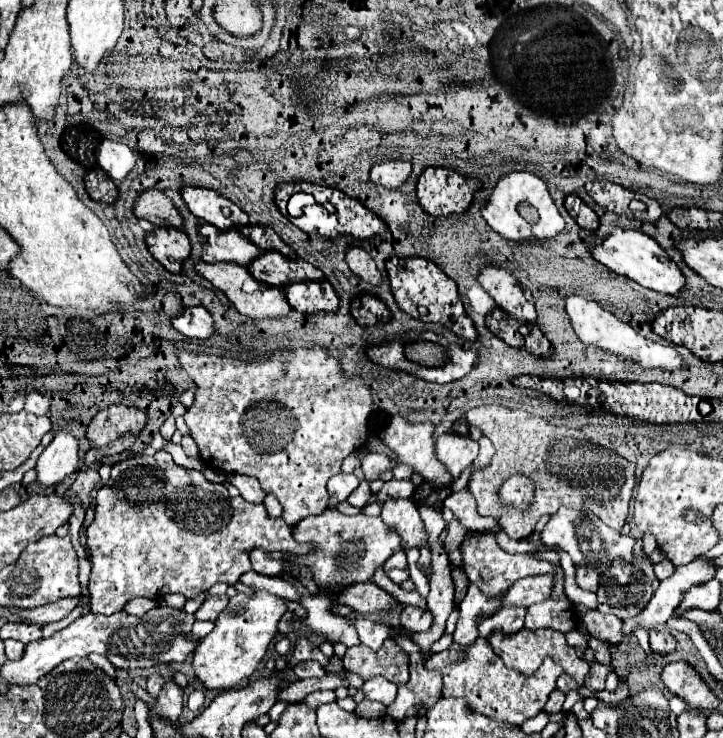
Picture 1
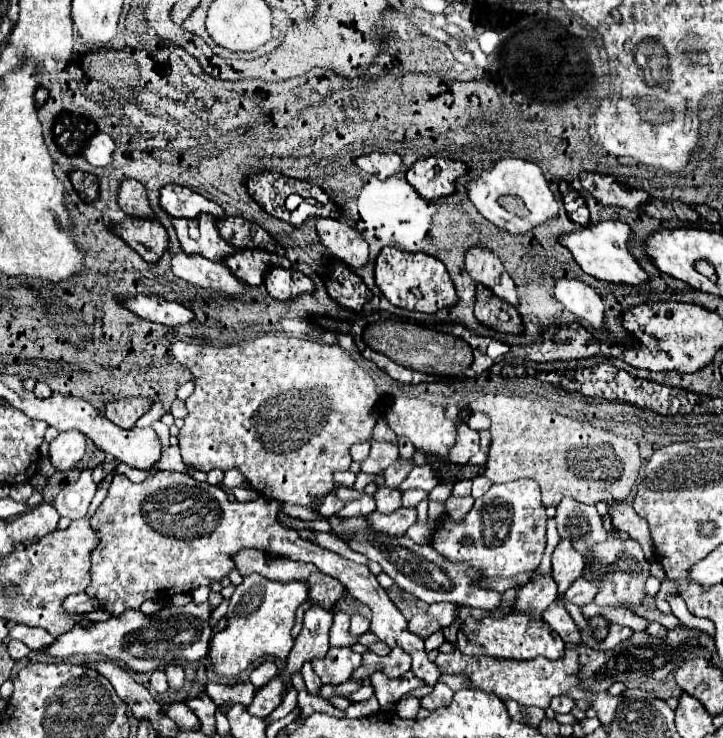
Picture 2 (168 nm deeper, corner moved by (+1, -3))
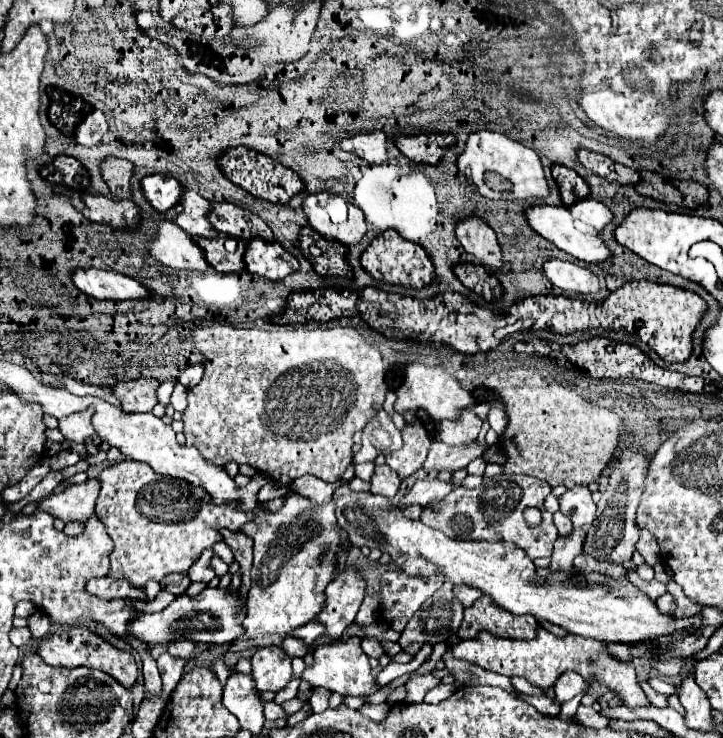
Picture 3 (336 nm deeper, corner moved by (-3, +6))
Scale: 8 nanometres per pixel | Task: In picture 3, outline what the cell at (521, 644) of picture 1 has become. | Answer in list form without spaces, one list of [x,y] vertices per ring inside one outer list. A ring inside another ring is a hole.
[[[479,597],[471,607],[465,609],[465,617],[457,635],[461,639],[477,639],[481,631],[487,631],[503,639],[529,641],[535,639],[539,629],[541,625],[535,617],[507,613],[497,605],[491,605],[487,597]]]

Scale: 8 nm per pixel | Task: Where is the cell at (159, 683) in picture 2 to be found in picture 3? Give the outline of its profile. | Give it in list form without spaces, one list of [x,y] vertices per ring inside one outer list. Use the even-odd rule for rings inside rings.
[[[165,653],[165,655],[161,655],[161,657],[157,659],[157,667],[159,667],[159,673],[161,673],[161,677],[163,677],[163,691],[165,691],[167,695],[171,695],[171,693],[177,689],[185,665],[187,665],[187,661],[175,659],[175,657],[171,657],[169,653]]]

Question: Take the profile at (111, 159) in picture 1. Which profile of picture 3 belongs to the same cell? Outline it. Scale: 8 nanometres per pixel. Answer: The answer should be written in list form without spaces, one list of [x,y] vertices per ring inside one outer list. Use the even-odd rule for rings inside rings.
[[[101,111],[89,113],[81,123],[79,129],[75,129],[75,141],[85,147],[101,145],[103,135],[109,131],[109,123]]]

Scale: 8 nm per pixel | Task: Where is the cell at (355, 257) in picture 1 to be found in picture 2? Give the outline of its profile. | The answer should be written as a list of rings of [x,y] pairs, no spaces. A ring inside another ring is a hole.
[[[315,218],[319,242],[327,248],[327,252],[351,268],[359,268],[367,264],[367,242],[359,234],[359,230],[351,228],[343,220],[337,218]]]

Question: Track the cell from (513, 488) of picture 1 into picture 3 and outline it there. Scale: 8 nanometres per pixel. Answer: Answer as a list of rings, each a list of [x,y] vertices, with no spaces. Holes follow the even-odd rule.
[[[497,475],[483,479],[477,489],[457,487],[443,501],[425,507],[421,521],[433,529],[443,531],[451,539],[467,541],[511,541],[527,553],[529,559],[549,557],[557,535],[553,525],[553,515],[543,507],[545,497],[551,493],[547,481],[541,481],[531,475]],[[525,507],[539,507],[543,513],[543,523],[539,527],[529,527],[523,519]]]

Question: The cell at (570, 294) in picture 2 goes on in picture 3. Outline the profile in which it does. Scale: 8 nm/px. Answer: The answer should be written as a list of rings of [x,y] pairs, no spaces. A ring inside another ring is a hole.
[[[549,259],[545,265],[545,275],[549,281],[569,293],[581,293],[581,295],[597,295],[599,293],[599,279],[593,275],[587,267],[559,261],[559,259]]]

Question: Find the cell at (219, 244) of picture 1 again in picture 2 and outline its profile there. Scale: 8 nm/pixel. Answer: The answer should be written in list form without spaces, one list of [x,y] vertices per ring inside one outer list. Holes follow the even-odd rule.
[[[199,214],[199,218],[173,218],[173,228],[187,254],[199,254],[211,258],[213,262],[223,260],[233,254],[235,248],[229,246],[215,230],[215,216]]]

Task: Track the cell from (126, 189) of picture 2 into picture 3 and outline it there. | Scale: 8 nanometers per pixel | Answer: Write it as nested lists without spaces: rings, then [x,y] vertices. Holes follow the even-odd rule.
[[[109,157],[101,163],[101,173],[103,173],[103,179],[115,197],[119,197],[119,199],[131,199],[133,197],[129,179],[133,177],[135,167],[131,161]]]

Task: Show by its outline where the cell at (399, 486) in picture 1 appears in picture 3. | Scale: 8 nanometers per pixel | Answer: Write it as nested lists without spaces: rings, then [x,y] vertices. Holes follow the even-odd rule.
[[[433,441],[423,467],[425,469],[437,469],[437,471],[443,471],[443,469],[457,471],[457,469],[467,467],[471,459],[481,457],[485,449],[487,449],[487,445],[481,447],[477,443],[471,443],[471,445],[463,447],[463,449],[455,449],[451,445],[441,443],[441,441]]]

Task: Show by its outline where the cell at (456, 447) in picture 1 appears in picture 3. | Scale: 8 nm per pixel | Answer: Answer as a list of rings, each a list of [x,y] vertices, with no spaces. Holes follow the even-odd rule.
[[[463,411],[463,417],[459,417],[457,421],[441,421],[439,425],[439,439],[447,445],[469,445],[477,441],[477,435],[481,431],[483,421],[471,413],[471,411]]]

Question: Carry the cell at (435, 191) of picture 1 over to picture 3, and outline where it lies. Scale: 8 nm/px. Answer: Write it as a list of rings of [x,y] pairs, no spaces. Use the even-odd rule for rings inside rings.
[[[415,135],[415,137],[397,137],[397,147],[415,163],[437,165],[445,155],[445,147],[435,143],[435,135]]]

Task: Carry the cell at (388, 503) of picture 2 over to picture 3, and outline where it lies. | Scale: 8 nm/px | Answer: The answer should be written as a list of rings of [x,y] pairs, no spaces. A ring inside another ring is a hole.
[[[377,465],[375,467],[375,473],[371,477],[371,493],[393,499],[399,491],[399,485],[401,485],[401,479],[393,469],[389,469],[387,465]]]

